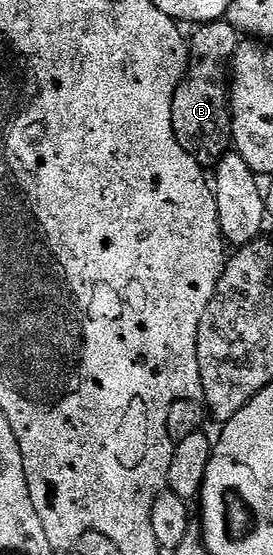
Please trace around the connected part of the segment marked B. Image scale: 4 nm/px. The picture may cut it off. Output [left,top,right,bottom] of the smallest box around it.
[171,21,239,169]

